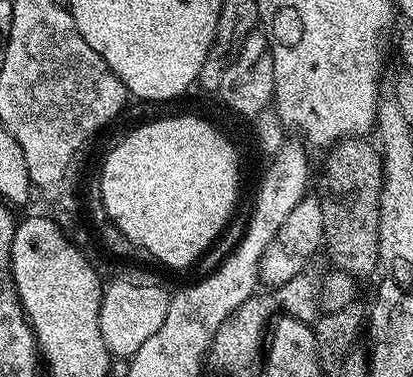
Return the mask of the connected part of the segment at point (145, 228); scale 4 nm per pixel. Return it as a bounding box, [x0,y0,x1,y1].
[98,115,238,267]

